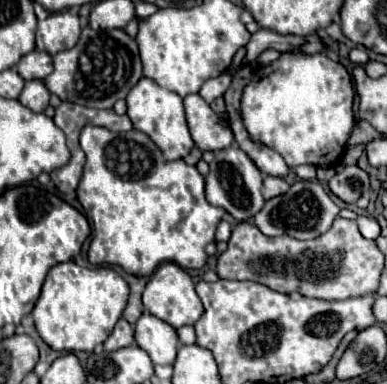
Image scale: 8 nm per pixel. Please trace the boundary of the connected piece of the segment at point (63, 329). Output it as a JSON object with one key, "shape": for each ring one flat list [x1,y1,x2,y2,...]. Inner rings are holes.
{"shape":[[76,262,56,264,42,286,32,318,40,338,58,352,92,352,110,336,128,300,128,284,112,268,82,268]]}

